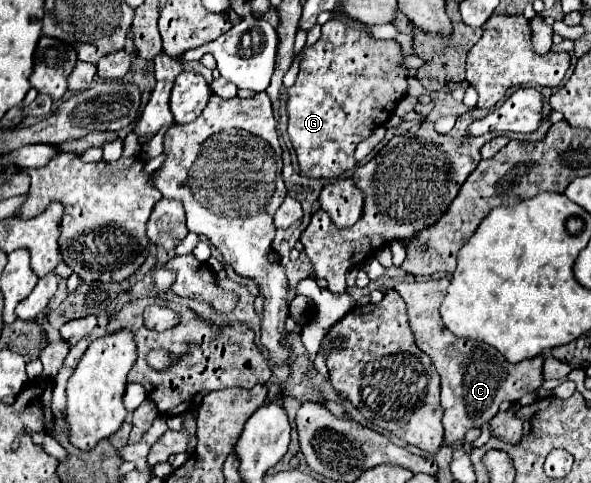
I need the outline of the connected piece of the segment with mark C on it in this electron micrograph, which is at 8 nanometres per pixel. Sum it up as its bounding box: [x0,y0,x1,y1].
[393,279,543,445]

